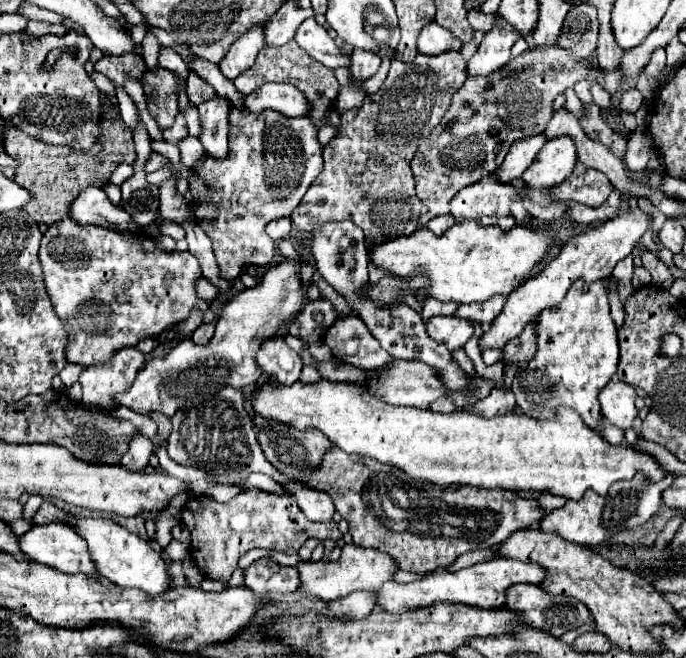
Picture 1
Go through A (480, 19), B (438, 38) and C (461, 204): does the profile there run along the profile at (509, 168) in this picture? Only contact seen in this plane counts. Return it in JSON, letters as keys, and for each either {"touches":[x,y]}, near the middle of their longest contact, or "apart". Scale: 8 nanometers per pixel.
{"A":"apart","B":"apart","C":{"touches":[500,182]}}

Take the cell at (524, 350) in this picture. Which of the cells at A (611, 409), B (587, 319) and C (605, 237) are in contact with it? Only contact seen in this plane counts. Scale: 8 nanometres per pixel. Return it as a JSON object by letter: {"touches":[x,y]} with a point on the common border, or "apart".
{"A":"apart","B":{"touches":[534,345]},"C":{"touches":[517,335]}}

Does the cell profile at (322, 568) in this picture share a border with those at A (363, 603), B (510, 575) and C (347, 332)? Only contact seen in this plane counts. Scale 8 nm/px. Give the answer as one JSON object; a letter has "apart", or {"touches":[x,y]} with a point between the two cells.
{"A":{"touches":[357,590]},"B":{"touches":[384,584]},"C":"apart"}

